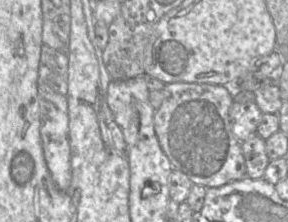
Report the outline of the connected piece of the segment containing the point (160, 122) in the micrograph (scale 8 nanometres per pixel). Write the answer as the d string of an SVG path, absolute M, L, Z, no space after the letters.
M175 82L163 89L163 102L154 114L154 128L171 166L186 174L193 184L220 187L246 177L241 143L231 131L229 110L233 89L210 83Z

